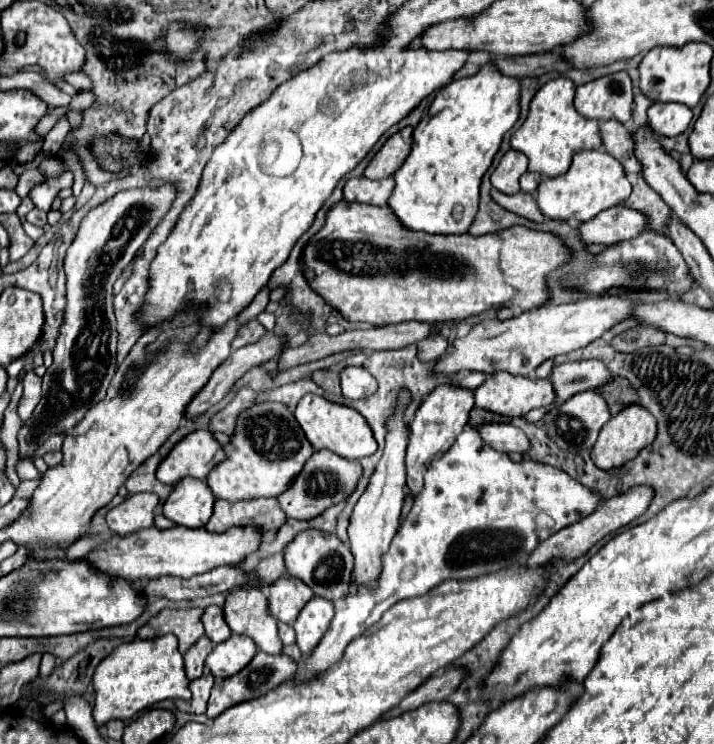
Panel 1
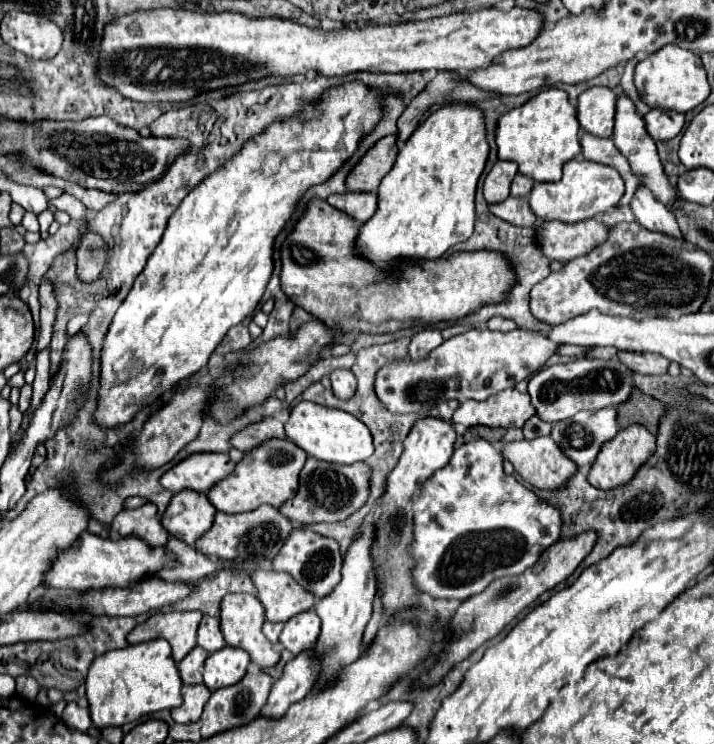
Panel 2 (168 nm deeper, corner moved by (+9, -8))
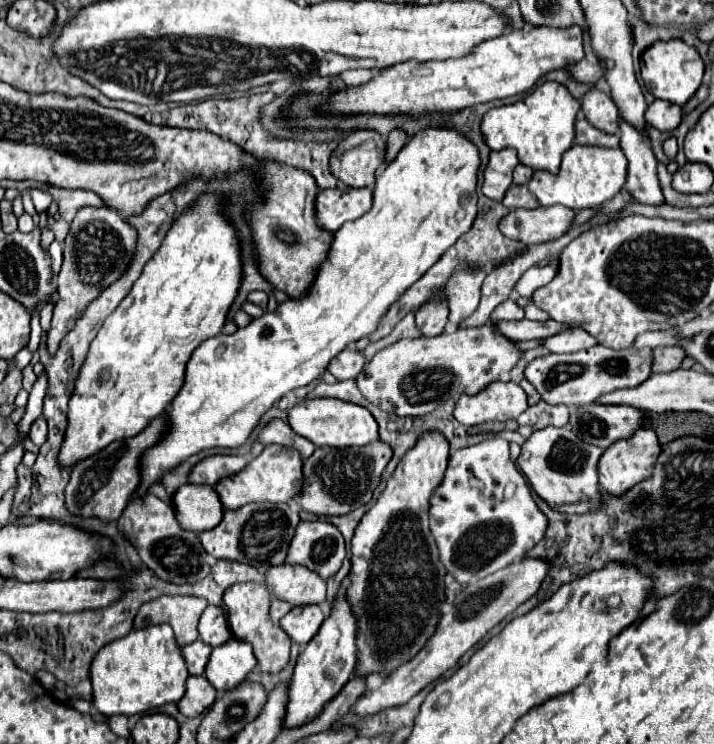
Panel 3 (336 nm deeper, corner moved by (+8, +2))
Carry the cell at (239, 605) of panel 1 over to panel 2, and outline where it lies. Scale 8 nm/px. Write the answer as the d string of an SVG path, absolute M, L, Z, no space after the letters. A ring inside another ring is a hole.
M228 594L222 598L220 606L220 628L226 638L228 646L242 648L250 654L252 662L256 662L260 668L274 666L280 660L280 654L274 650L272 642L262 634L262 624L264 624L264 608L260 606L260 600L252 594Z

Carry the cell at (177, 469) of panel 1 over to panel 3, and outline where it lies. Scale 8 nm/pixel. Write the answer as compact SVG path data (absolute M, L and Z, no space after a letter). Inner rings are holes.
M211 456L201 460L189 476L189 482L193 484L209 484L215 486L219 480L235 476L245 468L247 460L243 456Z

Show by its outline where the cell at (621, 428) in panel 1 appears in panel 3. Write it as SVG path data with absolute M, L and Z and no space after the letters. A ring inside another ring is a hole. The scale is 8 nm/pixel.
M641 428L631 440L621 440L609 446L609 450L603 452L599 460L599 468L597 468L601 490L611 496L623 496L629 488L633 488L641 480L647 480L653 474L657 456L659 456L659 440L651 428Z

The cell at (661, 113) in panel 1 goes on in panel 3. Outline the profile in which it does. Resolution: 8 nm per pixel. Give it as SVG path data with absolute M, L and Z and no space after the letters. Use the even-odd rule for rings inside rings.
M655 100L645 112L647 124L651 124L657 130L665 130L665 132L675 130L681 124L681 118L683 118L681 106L667 102L667 100Z

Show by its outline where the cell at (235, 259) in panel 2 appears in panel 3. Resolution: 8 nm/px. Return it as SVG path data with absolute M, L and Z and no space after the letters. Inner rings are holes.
M203 194L173 222L161 248L143 268L141 278L133 284L133 290L105 320L97 338L91 342L87 360L79 370L75 390L69 400L67 430L57 460L61 466L75 466L77 462L105 450L111 442L137 436L149 420L165 412L169 402L181 390L185 364L193 350L203 340L221 332L229 306L233 304L241 284L241 260L237 232L223 216L219 202L219 196Z

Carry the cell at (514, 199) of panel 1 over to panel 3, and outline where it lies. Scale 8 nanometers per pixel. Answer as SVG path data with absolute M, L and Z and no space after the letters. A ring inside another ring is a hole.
M511 186L503 198L503 204L509 210L517 210L517 208L537 208L539 202L537 198L527 190L527 186Z

